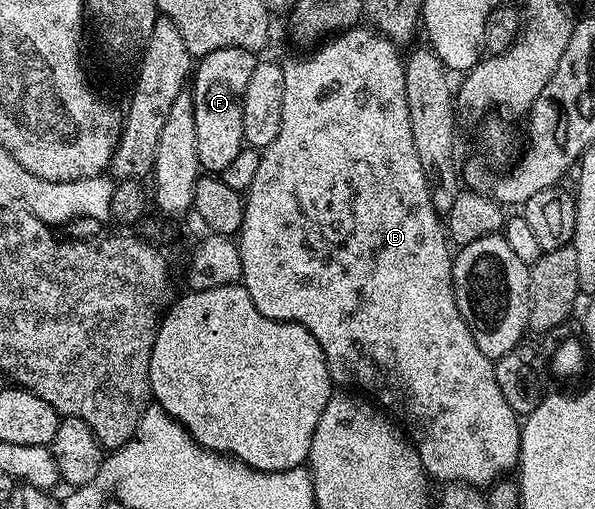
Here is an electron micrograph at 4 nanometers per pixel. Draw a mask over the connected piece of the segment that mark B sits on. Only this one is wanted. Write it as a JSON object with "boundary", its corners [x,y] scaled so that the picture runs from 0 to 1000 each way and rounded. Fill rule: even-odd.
{"boundary":[[[624,51],[582,55],[519,102],[524,104],[513,118],[484,118],[474,126],[477,175],[467,271],[461,271],[461,279],[454,279],[454,287],[437,299],[427,358],[420,358],[408,387],[410,428],[400,458],[407,515],[403,550],[420,578],[427,601],[434,601],[434,609],[447,625],[486,629],[489,637],[504,637],[521,648],[521,656],[528,656],[545,690],[560,756],[580,754],[585,760],[580,764],[585,766],[607,762],[598,766],[607,772],[620,770],[612,774],[620,780],[632,778],[634,796],[644,798],[654,811],[666,809],[664,823],[682,843],[686,862],[706,894],[713,925],[728,945],[790,951],[797,959],[818,961],[842,939],[852,937],[859,929],[854,925],[859,919],[862,925],[872,914],[877,825],[864,806],[857,806],[857,790],[844,782],[832,713],[822,699],[810,695],[810,688],[803,688],[803,672],[797,672],[797,656],[790,656],[790,640],[783,640],[770,609],[760,552],[763,495],[750,462],[748,434],[726,395],[716,334],[709,334],[703,295],[696,295],[696,255],[689,255],[689,208],[682,208],[679,118],[666,104],[671,102],[667,88],[640,71]]]}

